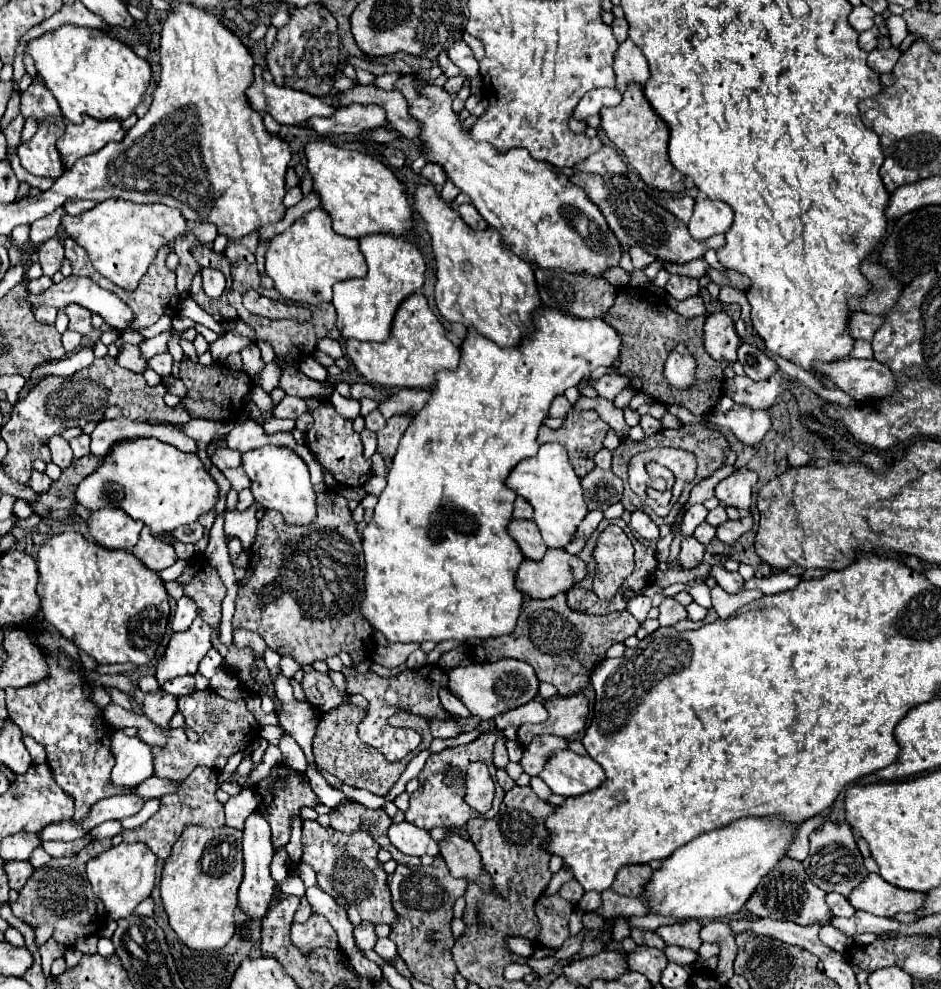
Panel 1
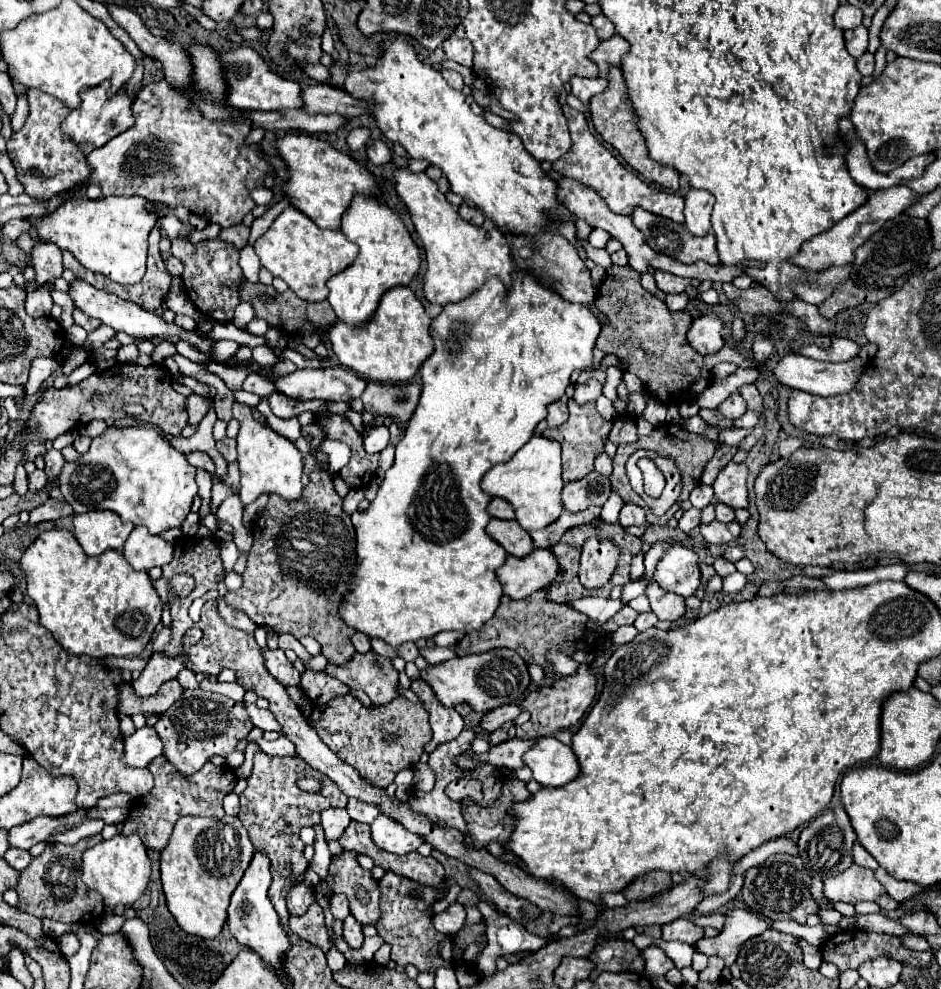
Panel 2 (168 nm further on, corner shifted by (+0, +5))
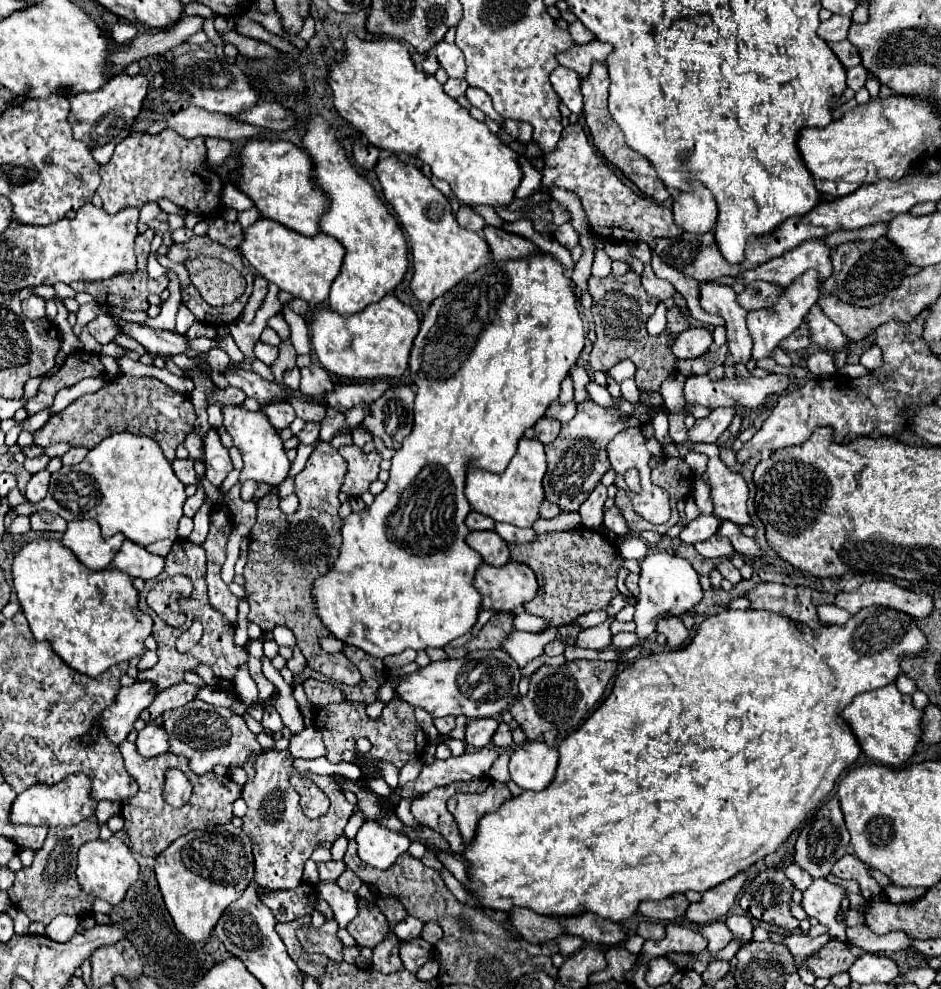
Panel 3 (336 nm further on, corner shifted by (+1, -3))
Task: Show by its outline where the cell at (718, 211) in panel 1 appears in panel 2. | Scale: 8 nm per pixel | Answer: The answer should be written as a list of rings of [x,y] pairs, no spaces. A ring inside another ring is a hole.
[[[691,189],[685,197],[685,227],[693,235],[707,235],[711,231],[711,211],[715,199],[709,191]]]

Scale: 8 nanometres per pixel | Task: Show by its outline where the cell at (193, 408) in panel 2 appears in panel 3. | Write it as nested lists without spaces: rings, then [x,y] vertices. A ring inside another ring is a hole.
[[[190,433],[190,435],[186,437],[186,441],[184,441],[184,447],[188,449],[188,453],[190,453],[192,459],[202,459],[202,457],[204,457],[204,449],[202,449],[202,439],[200,439],[200,435]]]

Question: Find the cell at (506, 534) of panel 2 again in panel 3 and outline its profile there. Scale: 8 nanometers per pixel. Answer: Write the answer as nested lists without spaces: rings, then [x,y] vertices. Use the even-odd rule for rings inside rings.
[[[472,531],[466,537],[466,543],[482,555],[482,561],[494,567],[502,567],[510,561],[508,545],[502,537],[498,537],[494,531]]]

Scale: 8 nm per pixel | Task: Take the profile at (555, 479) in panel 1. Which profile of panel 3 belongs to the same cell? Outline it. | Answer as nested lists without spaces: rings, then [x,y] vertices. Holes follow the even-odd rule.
[[[522,437],[518,441],[516,455],[508,463],[504,473],[490,473],[484,469],[478,469],[474,465],[468,467],[466,473],[466,499],[470,507],[494,521],[510,523],[516,527],[532,527],[532,523],[538,519],[538,507],[544,501],[544,489],[542,489],[542,477],[546,473],[546,455],[544,445],[536,439]]]

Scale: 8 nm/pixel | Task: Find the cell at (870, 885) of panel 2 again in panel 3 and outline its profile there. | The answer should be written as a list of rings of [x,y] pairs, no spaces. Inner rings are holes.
[[[814,879],[812,885],[802,893],[802,909],[808,917],[818,919],[832,931],[832,925],[836,923],[836,911],[844,895],[846,891],[838,885],[826,879]]]

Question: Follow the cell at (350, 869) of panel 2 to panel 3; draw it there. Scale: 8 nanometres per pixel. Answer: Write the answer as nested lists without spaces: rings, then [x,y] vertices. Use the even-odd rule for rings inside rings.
[[[360,903],[358,917],[348,925],[348,933],[362,947],[376,947],[388,935],[390,927],[384,913],[378,907],[368,907],[368,903]]]

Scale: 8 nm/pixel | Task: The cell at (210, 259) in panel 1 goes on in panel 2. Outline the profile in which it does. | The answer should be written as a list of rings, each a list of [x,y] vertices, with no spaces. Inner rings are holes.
[[[175,239],[173,241],[173,247],[171,247],[171,253],[183,261],[185,265],[185,271],[183,271],[183,285],[185,285],[185,293],[187,297],[193,301],[193,305],[207,317],[215,319],[217,323],[229,323],[233,319],[233,311],[235,307],[239,305],[239,295],[235,291],[235,285],[239,281],[239,277],[243,277],[241,273],[241,267],[239,267],[239,251],[229,245],[229,243],[223,243],[221,239],[213,239],[213,241],[199,241],[199,243],[193,243],[189,247],[189,241],[187,239]],[[217,249],[231,249],[231,277],[223,277],[223,275],[217,275],[215,269],[211,267],[211,261],[213,261],[213,255]]]

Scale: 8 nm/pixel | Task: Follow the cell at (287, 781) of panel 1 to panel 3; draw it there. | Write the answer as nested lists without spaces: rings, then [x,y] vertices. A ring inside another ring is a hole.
[[[264,751],[256,757],[254,769],[256,777],[248,781],[242,789],[242,799],[248,805],[248,811],[244,815],[244,831],[254,843],[254,859],[256,859],[256,873],[254,881],[264,889],[294,889],[302,883],[302,871],[306,859],[320,847],[320,843],[334,843],[342,829],[346,827],[350,815],[354,813],[354,805],[350,805],[340,791],[338,783],[332,777],[322,777],[310,773],[310,779],[322,789],[330,791],[330,809],[324,817],[308,819],[300,811],[300,797],[288,783],[290,775],[294,773],[292,765],[294,757],[290,751]]]

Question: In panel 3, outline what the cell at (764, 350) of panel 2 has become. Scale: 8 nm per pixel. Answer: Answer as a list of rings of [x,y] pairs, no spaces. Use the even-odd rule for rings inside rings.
[[[806,271],[800,279],[794,279],[792,285],[788,285],[784,289],[784,295],[776,301],[776,305],[772,305],[770,309],[750,311],[746,315],[746,325],[748,325],[748,331],[754,339],[754,349],[752,349],[754,359],[768,357],[778,347],[780,339],[788,337],[794,329],[798,329],[802,325],[802,319],[808,313],[808,307],[812,307],[820,297],[820,285],[822,285],[820,275],[816,271]]]

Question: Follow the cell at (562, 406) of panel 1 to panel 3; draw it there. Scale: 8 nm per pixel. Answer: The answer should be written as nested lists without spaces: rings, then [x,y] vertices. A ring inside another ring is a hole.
[[[540,419],[536,425],[534,425],[534,437],[540,441],[540,443],[544,443],[544,445],[548,445],[548,443],[552,443],[556,437],[558,437],[558,433],[560,433],[560,423],[556,421],[556,419]]]

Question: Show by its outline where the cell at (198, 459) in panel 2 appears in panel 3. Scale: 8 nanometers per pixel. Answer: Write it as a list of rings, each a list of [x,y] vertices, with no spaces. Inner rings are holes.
[[[174,459],[172,461],[172,469],[176,473],[176,477],[184,483],[184,485],[190,485],[196,481],[196,475],[194,475],[194,461],[192,459]]]

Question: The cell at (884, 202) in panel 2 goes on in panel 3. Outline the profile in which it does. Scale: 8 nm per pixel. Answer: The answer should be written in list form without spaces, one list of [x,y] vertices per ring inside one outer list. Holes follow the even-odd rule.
[[[820,239],[806,241],[798,245],[792,251],[786,251],[780,257],[774,257],[756,269],[742,271],[746,279],[760,279],[768,283],[776,283],[780,287],[788,287],[796,277],[800,277],[804,271],[816,269],[820,273],[820,279],[824,281],[828,275],[832,275],[832,261],[830,261],[830,247],[826,247]]]

